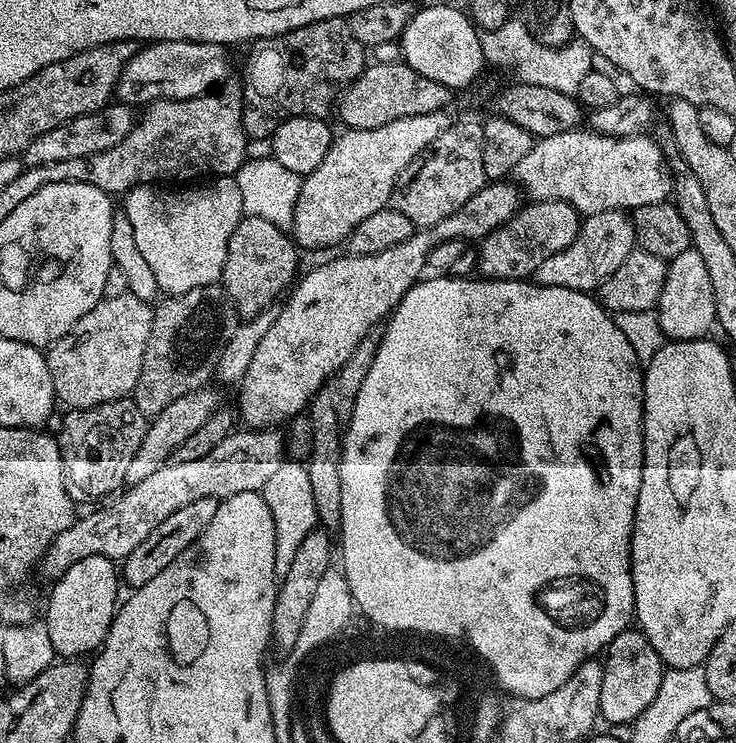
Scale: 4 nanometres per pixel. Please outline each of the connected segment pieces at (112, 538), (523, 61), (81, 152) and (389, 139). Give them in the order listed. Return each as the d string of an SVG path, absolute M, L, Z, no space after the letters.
M276 428L271 429L245 429L244 432L234 430L222 440L218 446L214 446L205 457L196 458L193 462L171 461L149 477L140 479L136 484L131 485L128 492L122 495L108 508L96 510L90 514L84 513L73 521L72 525L56 536L51 543L44 557L40 561L40 571L48 582L54 582L60 578L70 566L80 562L86 557L106 557L113 562L118 562L127 557L131 550L139 545L151 533L158 528L163 519L174 514L192 502L201 498L214 497L217 500L225 500L233 497L234 494L244 494L263 491L264 486L270 482L271 477L278 470L278 467L286 459L286 438Z
M510 18L502 26L489 32L480 32L480 45L485 61L496 68L516 67L515 79L521 84L546 86L550 90L558 90L567 96L575 96L582 78L592 70L593 50L587 42L573 38L559 48L547 48L528 29L523 19Z
M109 102L99 112L75 116L70 122L62 122L62 126L54 126L46 130L46 134L38 134L38 138L34 138L34 142L30 142L30 146L24 148L23 163L33 168L50 166L50 162L87 160L89 156L97 156L102 150L110 150L110 146L122 142L122 138L126 138L129 130L136 125L137 119L133 105Z
M447 111L430 114L417 114L413 117L398 118L397 121L387 122L376 129L349 128L342 131L340 136L333 139L330 150L326 150L326 158L309 176L303 177L300 182L298 202L294 206L292 215L291 235L297 245L304 248L332 248L335 244L343 245L348 235L356 229L358 222L370 218L370 214L378 214L378 210L389 207L392 191L404 169L416 159L420 153L425 152L448 129L450 117Z

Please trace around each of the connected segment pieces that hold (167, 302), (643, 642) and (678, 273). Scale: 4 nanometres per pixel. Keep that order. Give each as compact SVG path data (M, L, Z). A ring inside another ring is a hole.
M219 283L161 299L152 314L142 374L138 374L136 383L134 399L138 410L142 410L146 418L154 417L166 410L174 398L205 387L208 378L217 371L216 363L222 358L222 350L226 350L226 342L234 338L237 323L236 310Z
M629 630L618 634L608 642L602 656L604 673L602 674L602 698L600 699L600 714L612 724L631 725L654 702L654 694L658 694L658 686L662 686L666 666L658 658L654 646L644 633L639 630Z
M691 248L678 254L669 261L666 282L656 307L659 324L667 339L697 340L703 339L711 327L715 327L716 303L711 289L710 274L701 255Z

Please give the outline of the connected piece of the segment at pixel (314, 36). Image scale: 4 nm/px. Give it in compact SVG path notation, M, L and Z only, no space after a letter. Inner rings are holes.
M343 16L315 20L301 28L283 32L280 36L266 36L255 41L248 52L248 61L244 64L244 109L242 122L244 134L248 140L271 137L278 126L291 116L327 117L333 111L341 93L348 88L366 67L364 45L350 34L350 26Z

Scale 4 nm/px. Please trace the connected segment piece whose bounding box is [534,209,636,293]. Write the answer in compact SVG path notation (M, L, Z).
M623 209L599 211L581 221L579 234L566 250L552 254L538 266L534 280L543 286L558 286L589 293L599 289L600 284L618 270L635 248L636 231L631 217Z

